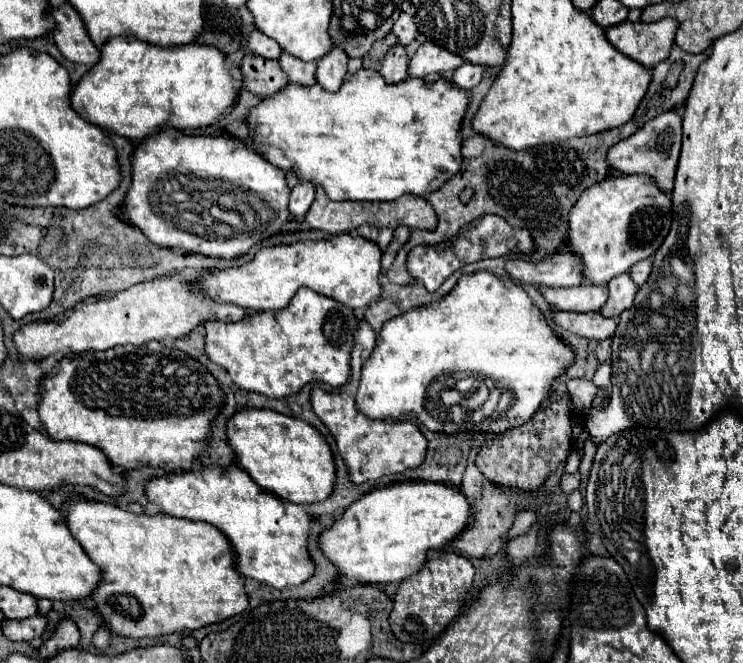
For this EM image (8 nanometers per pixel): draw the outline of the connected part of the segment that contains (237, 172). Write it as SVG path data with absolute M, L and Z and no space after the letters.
M167 128L143 140L133 154L133 184L125 200L125 214L133 226L161 248L231 260L247 254L251 246L283 230L291 220L289 194L285 172L269 164L269 160L243 142L225 136L187 136Z

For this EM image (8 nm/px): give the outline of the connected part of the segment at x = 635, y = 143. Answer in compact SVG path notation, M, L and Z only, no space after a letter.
M677 110L673 112L661 112L661 116L655 116L649 120L649 124L643 124L633 136L617 142L613 148L609 148L607 162L611 168L615 168L621 174L647 174L651 176L663 192L673 190L673 178L675 178L675 168L679 160L679 150L681 150L681 122L679 122Z

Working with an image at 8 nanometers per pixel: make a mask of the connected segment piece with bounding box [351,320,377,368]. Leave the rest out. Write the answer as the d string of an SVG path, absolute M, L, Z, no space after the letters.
M361 320L359 324L359 330L355 334L355 348L353 348L353 366L359 368L363 364L363 358L367 360L375 348L375 332L371 330L371 326L367 322Z

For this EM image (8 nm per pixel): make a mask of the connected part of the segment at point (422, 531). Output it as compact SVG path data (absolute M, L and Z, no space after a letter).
M415 480L397 482L377 488L351 504L345 514L319 536L319 548L339 568L341 580L357 580L359 584L397 584L425 566L429 550L441 550L447 542L459 536L467 528L471 514L473 506L469 504L467 496L455 486Z

